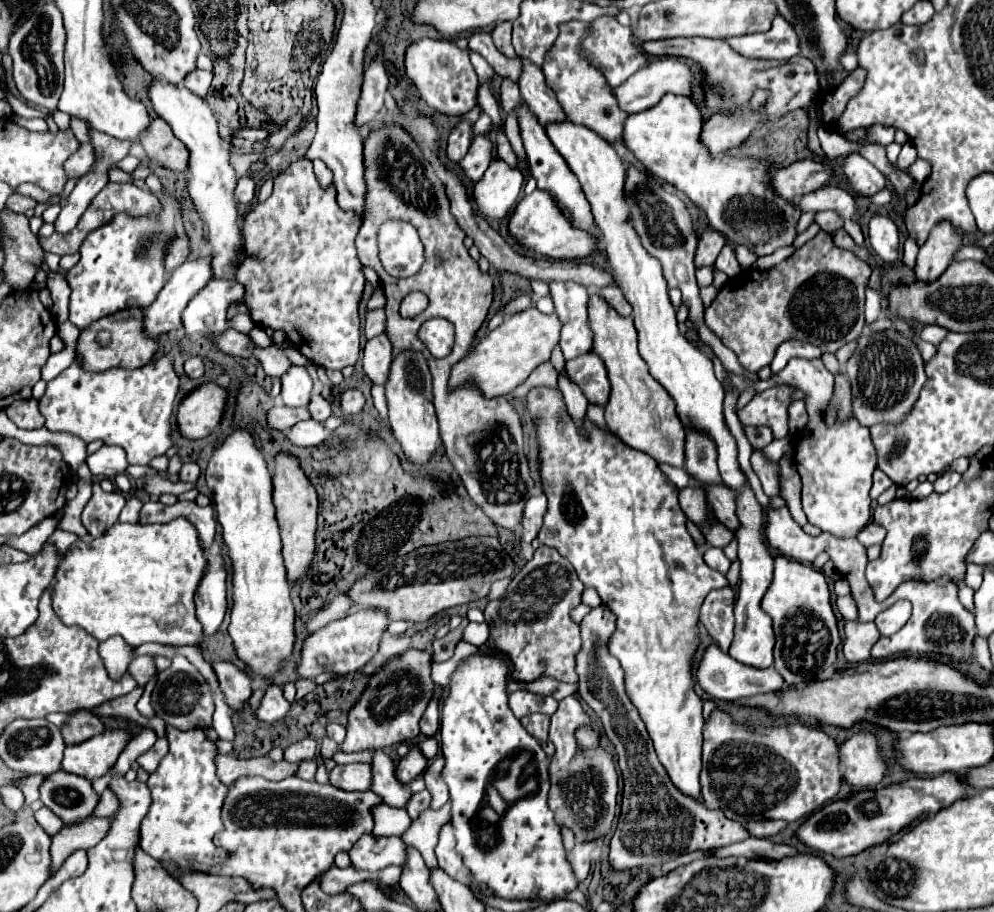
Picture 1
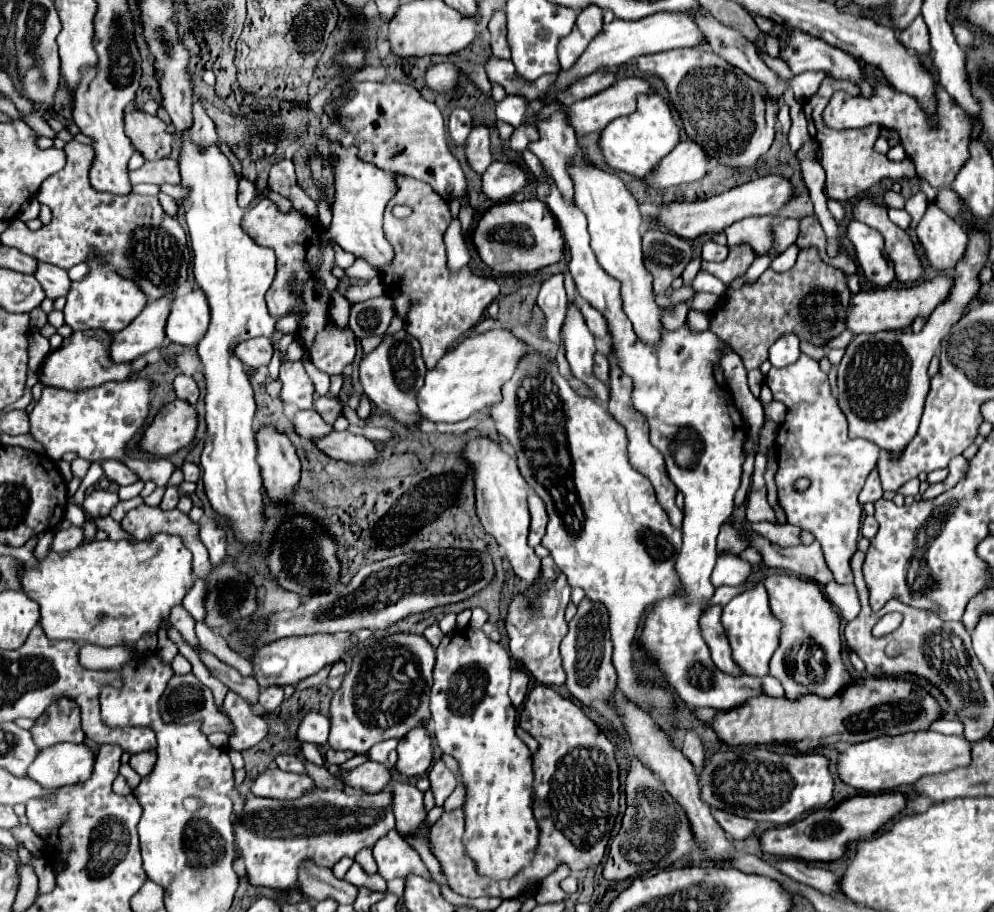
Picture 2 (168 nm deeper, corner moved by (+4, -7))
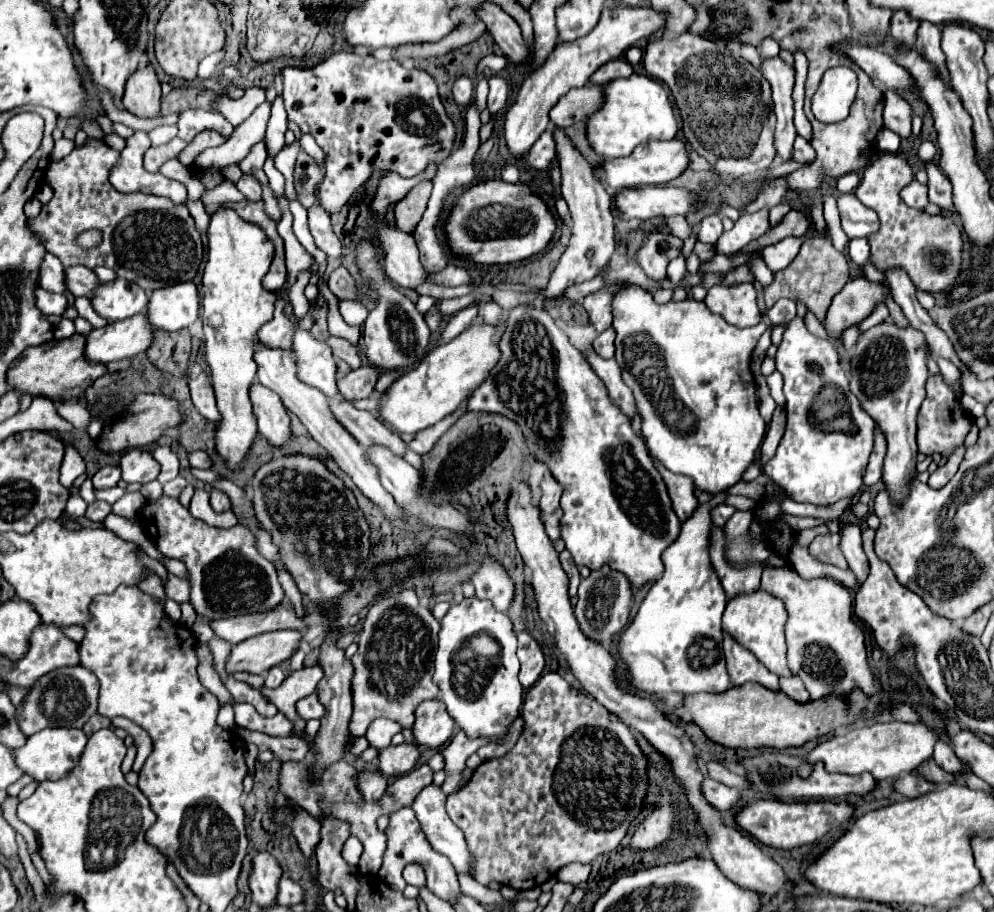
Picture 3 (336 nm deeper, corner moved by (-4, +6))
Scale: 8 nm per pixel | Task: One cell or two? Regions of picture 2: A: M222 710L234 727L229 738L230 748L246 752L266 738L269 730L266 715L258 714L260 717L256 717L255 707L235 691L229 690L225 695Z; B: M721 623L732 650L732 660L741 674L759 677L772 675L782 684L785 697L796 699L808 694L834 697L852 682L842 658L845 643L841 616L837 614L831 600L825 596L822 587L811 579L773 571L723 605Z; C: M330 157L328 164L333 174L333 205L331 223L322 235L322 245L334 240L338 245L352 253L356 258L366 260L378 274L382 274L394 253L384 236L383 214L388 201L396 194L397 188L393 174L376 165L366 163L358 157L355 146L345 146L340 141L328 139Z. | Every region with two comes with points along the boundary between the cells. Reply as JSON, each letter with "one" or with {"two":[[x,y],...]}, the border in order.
{"A":"one","B":{"two":[[762,580],[767,592],[768,608],[780,624],[778,643],[768,662],[769,673]]},"C":"one"}

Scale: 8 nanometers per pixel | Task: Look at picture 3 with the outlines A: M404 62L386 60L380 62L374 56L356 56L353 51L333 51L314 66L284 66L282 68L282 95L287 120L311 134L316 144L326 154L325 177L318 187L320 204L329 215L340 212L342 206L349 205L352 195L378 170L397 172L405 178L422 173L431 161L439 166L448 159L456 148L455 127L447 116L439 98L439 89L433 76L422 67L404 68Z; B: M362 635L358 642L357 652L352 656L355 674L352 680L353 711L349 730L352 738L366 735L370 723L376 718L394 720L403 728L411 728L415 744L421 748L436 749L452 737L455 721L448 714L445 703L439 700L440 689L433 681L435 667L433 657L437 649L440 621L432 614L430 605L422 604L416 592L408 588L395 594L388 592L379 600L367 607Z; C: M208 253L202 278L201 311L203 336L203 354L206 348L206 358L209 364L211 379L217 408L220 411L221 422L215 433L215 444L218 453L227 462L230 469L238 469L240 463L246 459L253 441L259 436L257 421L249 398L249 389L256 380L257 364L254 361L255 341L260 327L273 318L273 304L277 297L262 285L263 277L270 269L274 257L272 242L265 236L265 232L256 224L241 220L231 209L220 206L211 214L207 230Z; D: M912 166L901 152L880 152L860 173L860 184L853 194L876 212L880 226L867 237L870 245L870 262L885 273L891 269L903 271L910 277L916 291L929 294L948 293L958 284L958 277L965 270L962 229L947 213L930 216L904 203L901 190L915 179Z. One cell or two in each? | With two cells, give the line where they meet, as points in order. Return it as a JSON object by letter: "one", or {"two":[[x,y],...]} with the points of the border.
{"A":"one","B":{"two":[[438,699],[426,699],[415,709],[411,728]]},"C":"one","D":"one"}

